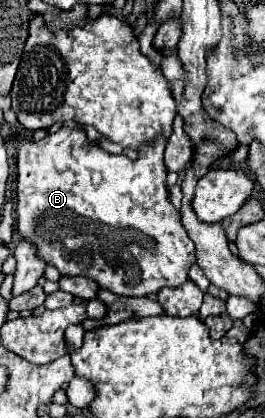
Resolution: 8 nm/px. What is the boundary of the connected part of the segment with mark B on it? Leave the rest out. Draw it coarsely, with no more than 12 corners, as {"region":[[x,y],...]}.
{"region":[[167,138],[17,154],[17,234],[119,296],[189,280]]}

